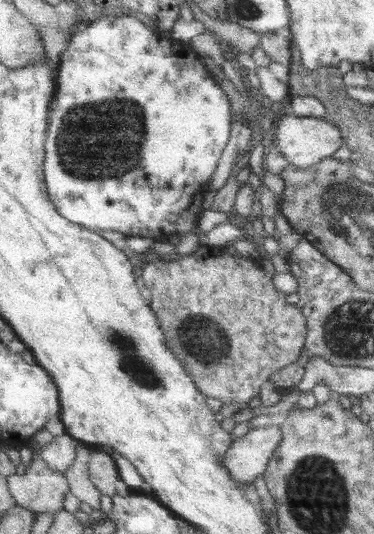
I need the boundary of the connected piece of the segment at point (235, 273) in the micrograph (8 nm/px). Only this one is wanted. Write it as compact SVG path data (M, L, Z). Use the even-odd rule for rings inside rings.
M201 243L195 252L187 254L183 260L162 263L160 261L146 264L143 269L143 280L152 292L152 306L157 317L165 325L165 333L169 333L169 345L173 345L173 353L179 359L185 361L184 366L189 375L193 378L193 383L207 397L221 400L223 403L246 403L253 397L259 395L261 386L277 373L282 367L295 363L302 352L307 337L307 322L301 310L293 304L287 302L287 295L276 291L273 286L273 274L265 272L262 268L261 260L249 260L241 256L233 257L225 251L225 246L209 246Z

